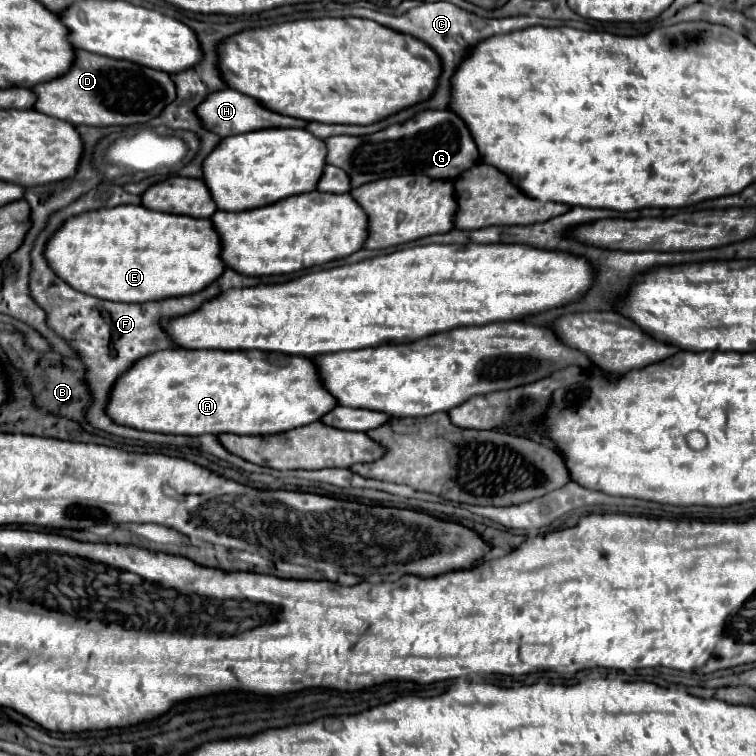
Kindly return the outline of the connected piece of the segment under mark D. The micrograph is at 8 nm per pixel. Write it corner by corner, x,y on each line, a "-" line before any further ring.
76,51
72,67
64,75
56,77
56,81
58,83
38,83
32,87
32,93
36,95
34,109
72,125
108,127
148,123
176,97
176,89
168,73
88,51

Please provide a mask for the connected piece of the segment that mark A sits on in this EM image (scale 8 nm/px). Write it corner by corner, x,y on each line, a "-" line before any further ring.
168,349
152,353
136,361
128,373
122,373
114,393
110,393
110,417
118,425
134,427
152,433
174,433
174,435
274,435
294,427
314,423
336,405
334,397
320,385
318,371
308,357
282,355
282,365
278,355
264,351
186,351

